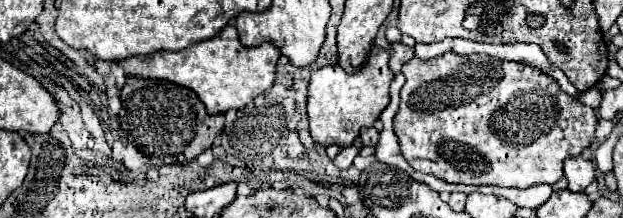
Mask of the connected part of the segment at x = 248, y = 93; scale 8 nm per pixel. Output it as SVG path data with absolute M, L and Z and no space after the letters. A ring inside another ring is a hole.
M226 25L218 35L208 41L194 43L182 51L158 51L154 55L142 57L128 57L118 61L124 69L126 77L138 79L162 79L174 85L182 85L192 89L200 101L206 105L210 115L226 113L230 109L242 109L258 95L262 95L274 83L276 61L280 53L274 45L262 43L258 47L244 47L238 41L238 33L234 25Z

